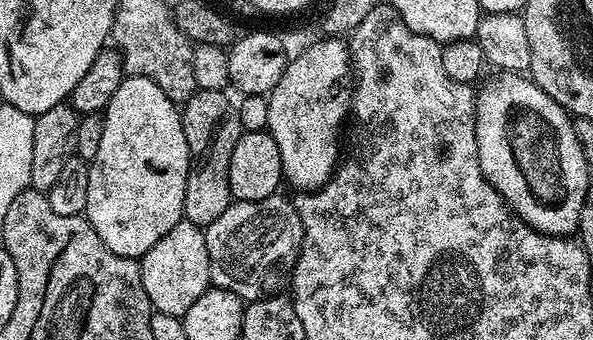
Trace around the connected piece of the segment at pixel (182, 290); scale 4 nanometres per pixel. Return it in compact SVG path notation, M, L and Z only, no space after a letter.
M186 219L178 221L166 235L161 235L153 247L139 261L141 283L145 283L145 295L149 295L152 310L165 315L183 317L207 289L212 288L211 264L206 232Z

